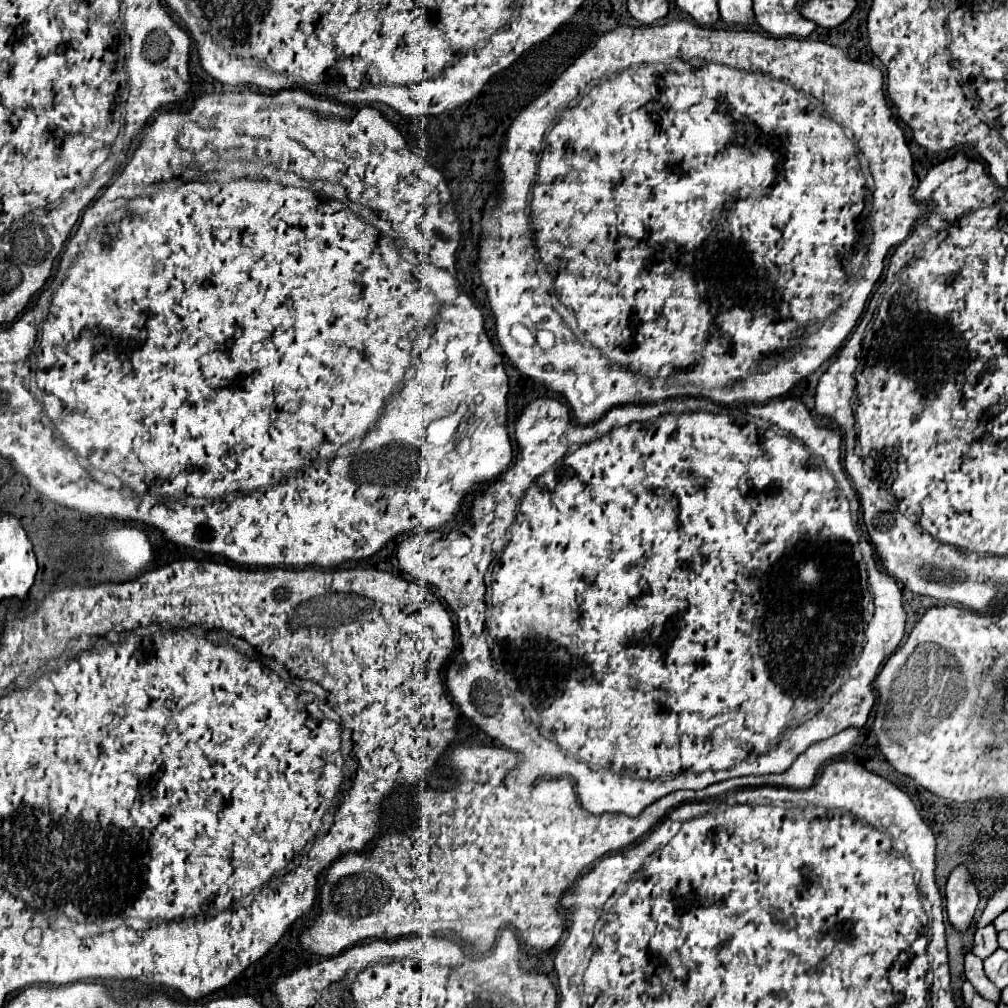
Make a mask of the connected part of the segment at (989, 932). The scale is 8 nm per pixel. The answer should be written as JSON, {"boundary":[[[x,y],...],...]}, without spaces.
{"boundary":[[[988,924],[984,928],[978,928],[976,934],[974,934],[974,948],[972,952],[978,956],[978,958],[988,958],[992,952],[996,952],[998,948],[998,932],[994,928],[994,924]]]}

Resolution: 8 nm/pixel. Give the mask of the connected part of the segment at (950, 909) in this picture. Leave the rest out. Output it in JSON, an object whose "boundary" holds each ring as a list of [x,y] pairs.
{"boundary":[[[960,864],[948,878],[946,886],[946,912],[948,922],[958,930],[966,932],[976,918],[978,892],[972,882],[972,876],[966,872],[966,866]]]}

